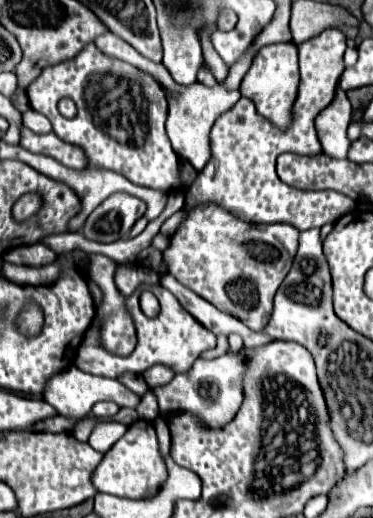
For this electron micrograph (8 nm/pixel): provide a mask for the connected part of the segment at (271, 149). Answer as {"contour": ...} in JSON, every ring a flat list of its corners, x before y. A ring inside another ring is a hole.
{"contour":[[328,28,320,36,310,38,306,42,298,44,298,52,300,52,300,76,302,76,302,80,300,80,298,98,296,98,294,108,292,108,292,120,290,120,290,124,288,124,286,130,278,128,276,124,272,124,270,120,266,120,264,116,260,116,256,112,254,104,248,98,240,98,238,104,232,110,224,112,216,120,216,124,214,124,214,128,210,132,212,158,204,166,204,170,198,172,194,184,188,188,184,206,162,224,162,228,160,228,160,234,162,236,170,238,180,228,180,224,186,220,188,212,192,208,200,206,200,204,218,204,220,208,226,208,230,214,234,214,236,218,240,218,244,222,252,222,252,224,286,222,286,224,292,224,298,230,320,228,320,226,324,226,328,222,336,222,346,212,350,212,350,210,356,208,356,202,350,200,348,196,340,194,340,192,334,192,334,190,320,190,320,192,314,192,314,190,298,190,294,186,284,184,278,178,278,174,276,174,276,158,282,152,298,152,298,154,304,154,304,156,312,156,312,154,322,152,322,146,320,146,318,136,316,136,316,130,314,130,314,118,320,114,320,110,324,110,332,102,332,98,336,94,338,78,344,72,344,50,346,50,346,36,338,28]]}

